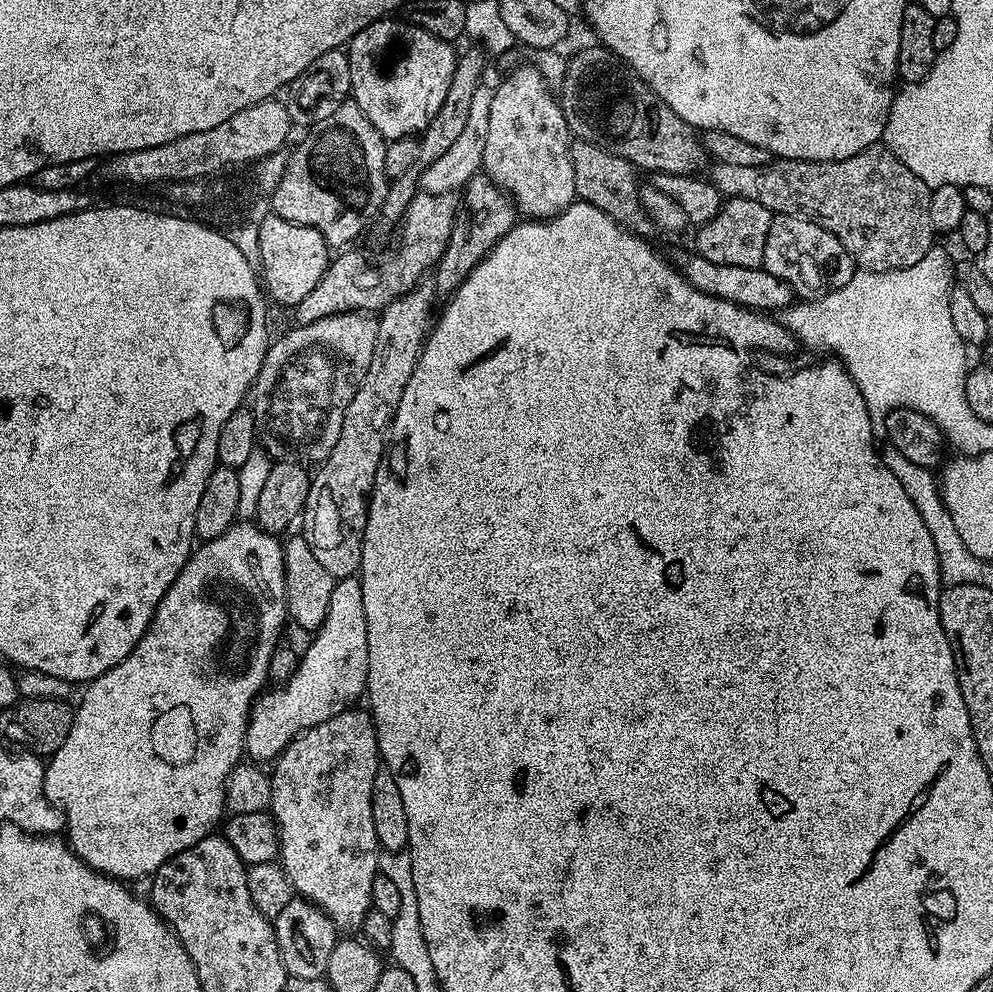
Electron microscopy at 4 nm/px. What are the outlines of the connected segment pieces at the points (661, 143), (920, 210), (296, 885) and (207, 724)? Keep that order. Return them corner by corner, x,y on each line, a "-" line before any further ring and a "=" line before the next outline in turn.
603,46
595,47
584,48
577,56
569,55
564,78
558,84
560,109
568,123
569,133
576,140
585,140
618,158
626,158
633,168
645,168
648,174
665,172
695,176
703,173
706,153
697,129
682,122
682,118
678,118
678,114
674,114
674,110
670,110
670,106
666,106
666,102
662,102
662,98
658,98
658,94
654,94
624,61
=
873,146
845,160
782,160
758,166
726,166
713,163
710,179
724,198
746,198
766,206
775,215
790,214
806,218
834,234
852,255
857,269
866,272
889,272
914,266
934,247
934,233
930,222
932,189
913,174
887,146
=
347,708
345,712
334,714
334,718
300,733
276,757
276,769
270,772
270,815
276,822
276,833
280,839
278,863
290,878
293,893
321,908
340,930
359,929
364,915
372,908
370,886
374,886
374,878
378,874
378,845
370,802
374,778
381,771
382,761
372,713
361,708
=
237,522
230,530
226,530
226,534
203,541
193,551
186,566
182,566
178,578
174,578
170,590
166,590
138,646
134,646
132,653
122,658
118,666
106,670
106,674
102,674
85,687
88,689
85,690
80,705
75,705
66,742
62,742
60,749
47,761
44,769
44,793
64,814
69,848
95,872
112,876
121,882
133,882
143,876
152,876
167,860
209,836
215,829
212,827
221,823
226,812
224,781
245,755
244,739
248,729
248,716
252,713
256,697
265,691
269,683
271,656
277,644
281,643
282,633
286,628
288,607
284,601
285,594
283,543
275,535
264,532
255,523

